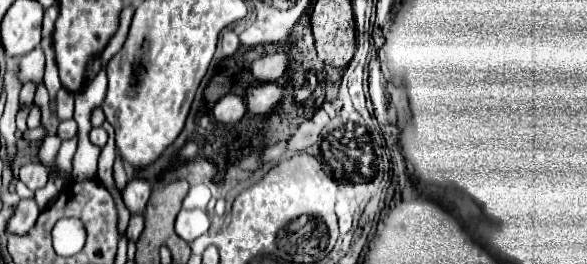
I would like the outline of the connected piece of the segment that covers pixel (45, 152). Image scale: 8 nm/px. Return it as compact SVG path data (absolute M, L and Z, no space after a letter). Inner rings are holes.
M58 135L48 136L44 139L38 157L41 158L41 162L43 162L45 166L57 156L57 150L59 150L61 143L62 140Z

